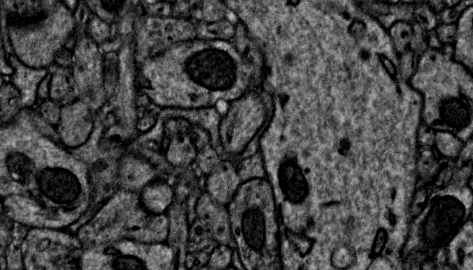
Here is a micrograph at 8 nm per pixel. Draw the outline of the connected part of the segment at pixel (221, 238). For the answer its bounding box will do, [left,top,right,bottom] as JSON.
[196,192,236,250]

